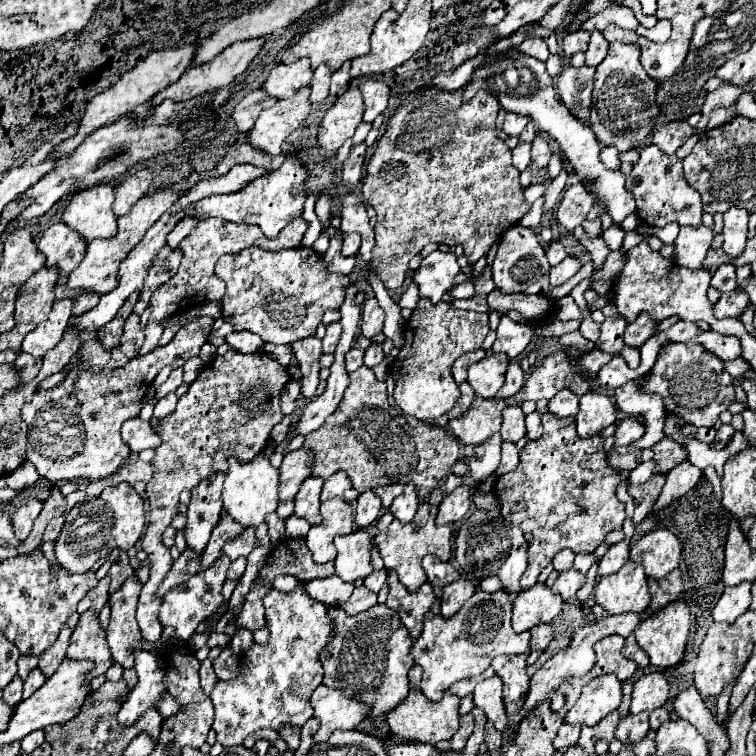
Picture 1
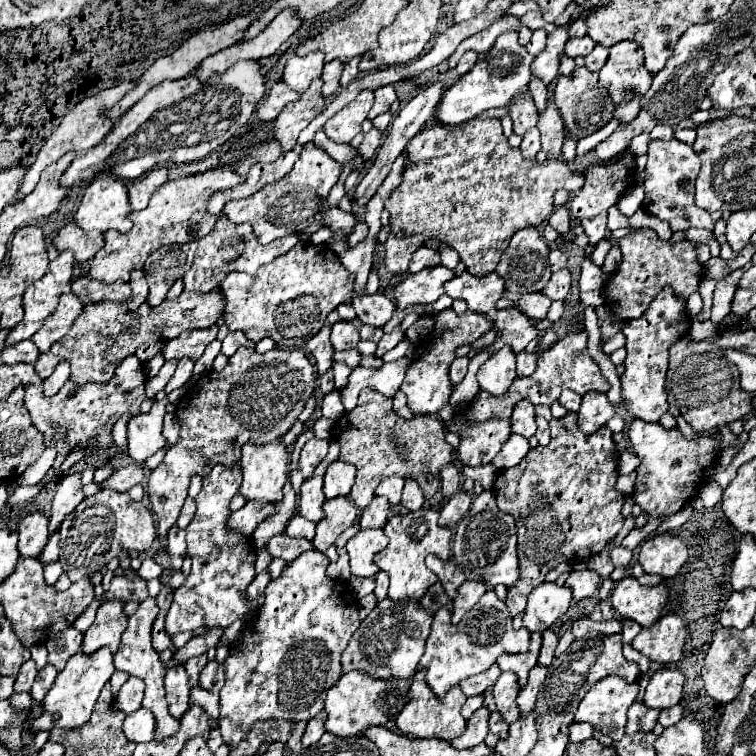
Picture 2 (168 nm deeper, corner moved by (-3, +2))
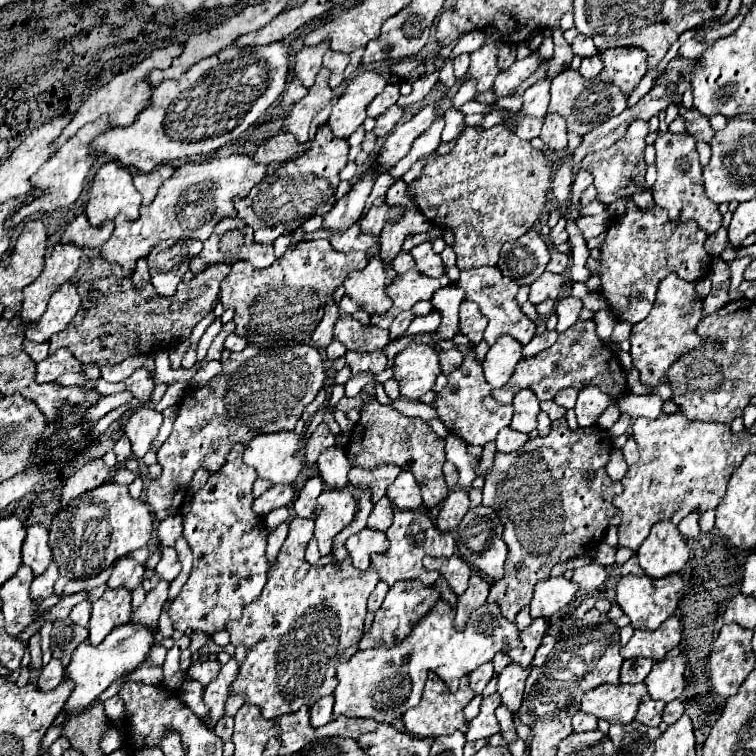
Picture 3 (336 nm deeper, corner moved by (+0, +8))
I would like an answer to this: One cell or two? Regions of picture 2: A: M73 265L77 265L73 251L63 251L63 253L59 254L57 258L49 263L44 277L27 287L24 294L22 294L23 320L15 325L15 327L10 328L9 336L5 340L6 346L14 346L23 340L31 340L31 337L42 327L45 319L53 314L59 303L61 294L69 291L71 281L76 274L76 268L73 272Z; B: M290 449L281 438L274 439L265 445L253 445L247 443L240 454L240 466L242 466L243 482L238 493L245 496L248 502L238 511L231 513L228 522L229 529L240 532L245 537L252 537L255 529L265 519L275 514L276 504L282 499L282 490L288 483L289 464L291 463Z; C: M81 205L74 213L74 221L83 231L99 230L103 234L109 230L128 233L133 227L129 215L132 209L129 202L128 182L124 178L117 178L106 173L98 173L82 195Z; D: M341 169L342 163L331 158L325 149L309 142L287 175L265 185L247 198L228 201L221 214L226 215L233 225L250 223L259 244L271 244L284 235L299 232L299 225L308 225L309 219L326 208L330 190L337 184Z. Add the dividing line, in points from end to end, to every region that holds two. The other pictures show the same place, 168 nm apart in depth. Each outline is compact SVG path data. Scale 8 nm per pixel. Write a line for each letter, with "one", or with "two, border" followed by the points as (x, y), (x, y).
A: one
B: two, border (248, 501), (272, 501), (275, 504)
C: one
D: one

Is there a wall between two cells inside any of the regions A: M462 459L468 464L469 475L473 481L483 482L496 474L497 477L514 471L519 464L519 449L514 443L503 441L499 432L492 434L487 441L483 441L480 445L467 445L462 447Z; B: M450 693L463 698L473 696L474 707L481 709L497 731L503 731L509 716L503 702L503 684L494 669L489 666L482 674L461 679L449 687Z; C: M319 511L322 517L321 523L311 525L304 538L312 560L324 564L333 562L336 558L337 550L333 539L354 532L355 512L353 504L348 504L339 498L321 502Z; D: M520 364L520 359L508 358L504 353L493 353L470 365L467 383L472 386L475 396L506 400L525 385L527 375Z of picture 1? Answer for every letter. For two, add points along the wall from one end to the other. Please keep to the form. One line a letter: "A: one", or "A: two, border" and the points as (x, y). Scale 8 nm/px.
A: two, border (503, 441), (500, 445), (500, 459), (494, 471), (495, 473)
B: two, border (495, 674), (481, 680), (473, 688), (471, 695)
C: one
D: two, border (511, 358), (505, 370), (503, 385), (493, 397)

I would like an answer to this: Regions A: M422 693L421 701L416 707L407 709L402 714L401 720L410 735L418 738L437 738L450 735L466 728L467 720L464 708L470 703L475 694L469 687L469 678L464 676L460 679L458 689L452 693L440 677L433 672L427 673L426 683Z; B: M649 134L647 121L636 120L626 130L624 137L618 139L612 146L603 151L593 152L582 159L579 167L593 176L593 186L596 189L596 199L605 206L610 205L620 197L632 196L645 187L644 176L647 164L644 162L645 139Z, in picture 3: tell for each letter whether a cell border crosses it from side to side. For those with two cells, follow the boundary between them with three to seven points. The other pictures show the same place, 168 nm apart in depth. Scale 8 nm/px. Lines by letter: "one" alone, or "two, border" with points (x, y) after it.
A: one
B: one

